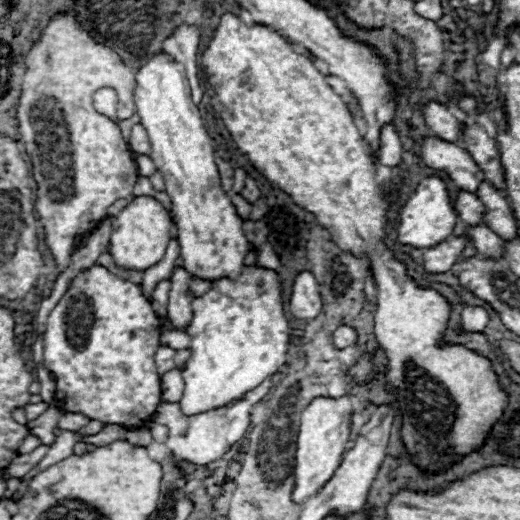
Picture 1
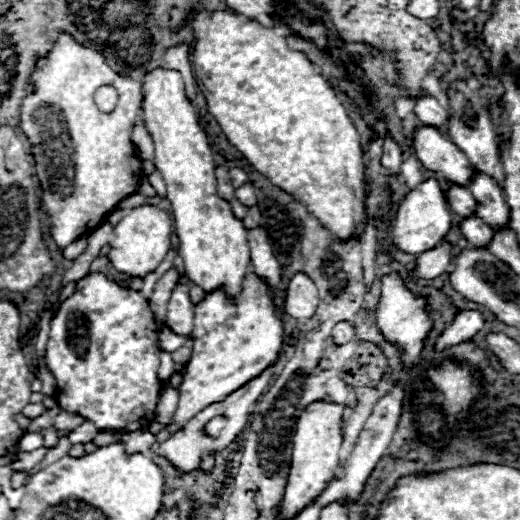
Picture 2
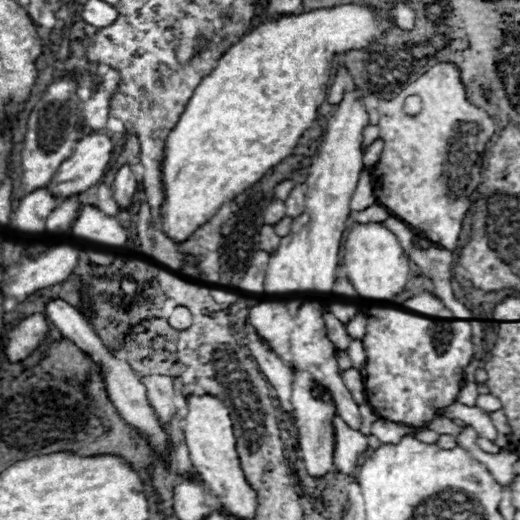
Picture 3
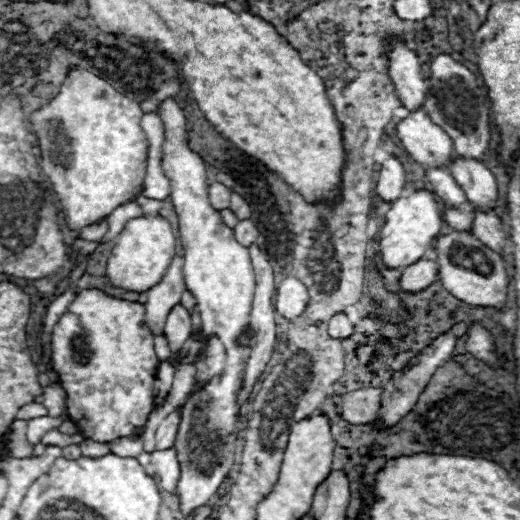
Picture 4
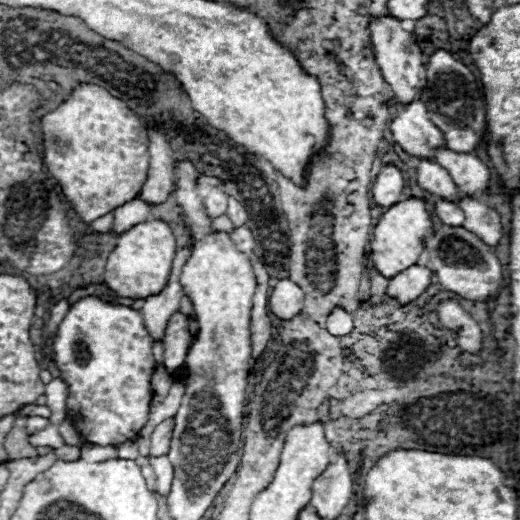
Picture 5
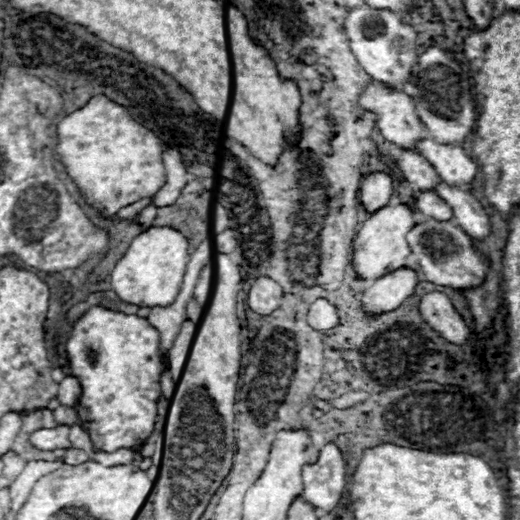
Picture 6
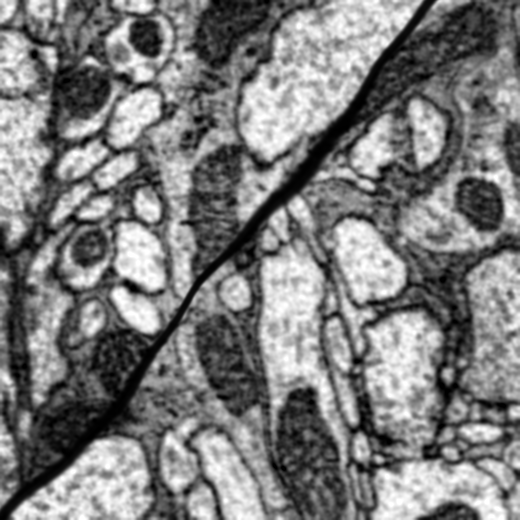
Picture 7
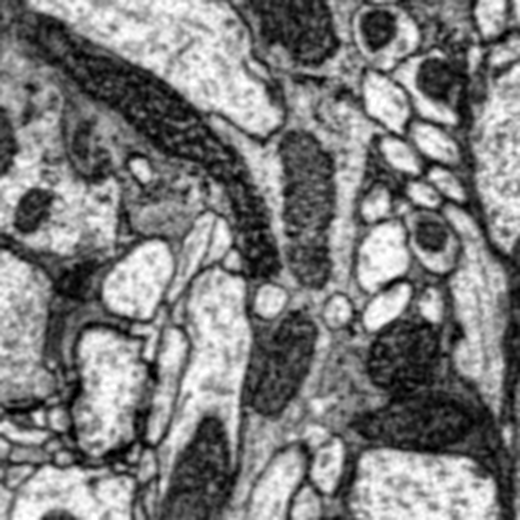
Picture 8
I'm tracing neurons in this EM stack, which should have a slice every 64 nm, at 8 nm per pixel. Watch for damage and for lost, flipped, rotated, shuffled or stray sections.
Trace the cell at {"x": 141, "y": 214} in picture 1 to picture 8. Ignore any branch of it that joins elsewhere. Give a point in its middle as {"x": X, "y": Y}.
{"x": 133, "y": 289}

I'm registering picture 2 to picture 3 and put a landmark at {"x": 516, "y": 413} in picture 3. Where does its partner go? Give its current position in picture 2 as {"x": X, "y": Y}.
{"x": 4, "y": 422}

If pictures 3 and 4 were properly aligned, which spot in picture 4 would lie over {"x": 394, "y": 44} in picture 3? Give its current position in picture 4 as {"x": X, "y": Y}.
{"x": 124, "y": 36}

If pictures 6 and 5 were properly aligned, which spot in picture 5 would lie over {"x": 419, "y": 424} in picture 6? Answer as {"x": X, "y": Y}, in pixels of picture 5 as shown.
{"x": 427, "y": 426}

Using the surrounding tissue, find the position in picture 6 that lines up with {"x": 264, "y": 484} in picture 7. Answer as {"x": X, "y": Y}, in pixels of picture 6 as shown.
{"x": 239, "y": 492}

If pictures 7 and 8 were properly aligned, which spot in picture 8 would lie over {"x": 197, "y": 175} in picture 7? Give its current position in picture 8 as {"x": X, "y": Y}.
{"x": 331, "y": 167}

